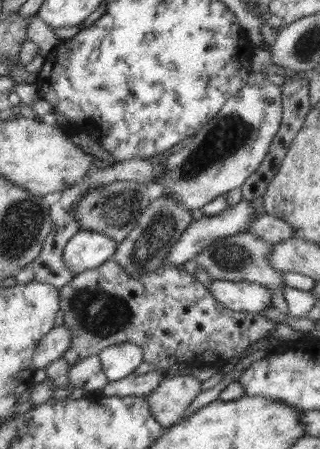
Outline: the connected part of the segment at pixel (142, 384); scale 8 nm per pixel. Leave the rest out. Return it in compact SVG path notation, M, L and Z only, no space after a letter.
M158 372L145 374L131 373L129 376L117 381L110 381L99 392L105 396L149 396L161 383L165 376Z

